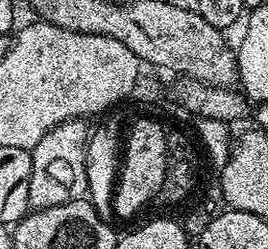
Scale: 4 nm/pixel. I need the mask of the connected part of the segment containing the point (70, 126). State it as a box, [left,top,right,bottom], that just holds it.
[29,120,90,209]

